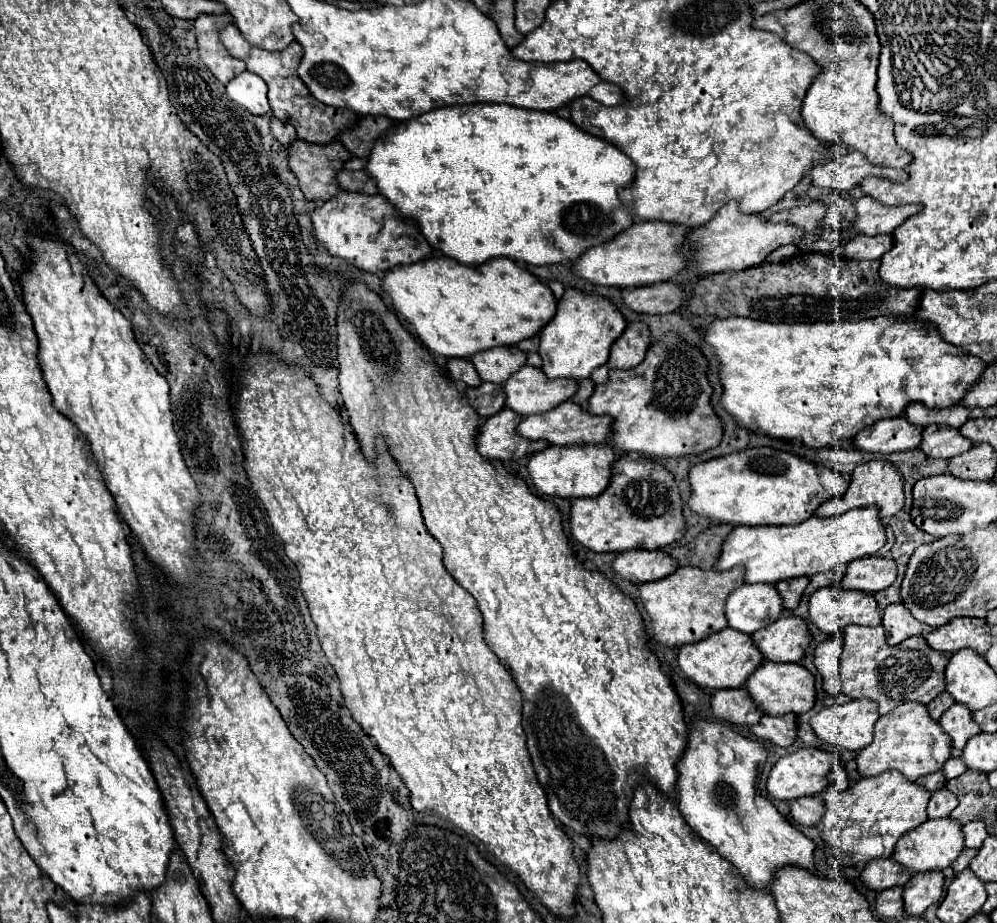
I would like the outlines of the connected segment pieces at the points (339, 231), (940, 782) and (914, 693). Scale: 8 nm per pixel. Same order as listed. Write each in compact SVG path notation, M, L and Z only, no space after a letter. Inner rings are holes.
M340 191L336 197L324 201L312 211L312 225L316 239L332 257L338 257L368 273L422 261L434 253L422 233L414 225L400 221L394 207L382 195Z
M936 771L936 773L932 773L932 775L920 777L916 783L918 783L918 785L922 785L922 787L926 787L930 793L936 793L938 789L942 789L942 787L944 787L946 777L942 775L942 771Z
M848 625L842 631L844 651L838 659L842 693L850 699L872 699L880 705L880 715L890 713L902 703L918 701L930 703L938 693L944 691L944 669L952 653L938 653L926 645L920 635L908 637L906 641L890 647L884 637L882 625L878 627L858 627Z

